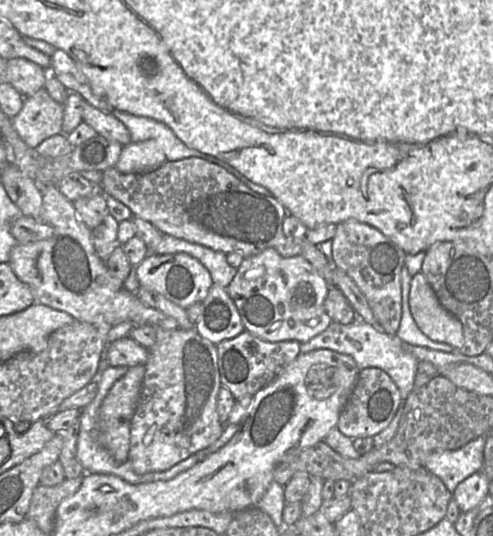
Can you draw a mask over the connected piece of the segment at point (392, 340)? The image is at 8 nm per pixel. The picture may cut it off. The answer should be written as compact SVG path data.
M360 319L346 325L332 321L326 330L300 345L301 353L308 353L317 349L330 349L349 355L355 360L360 370L376 367L385 371L398 387L403 401L415 388L414 381L418 373L419 361L405 349L403 342L397 335L389 335L379 326L373 326Z

